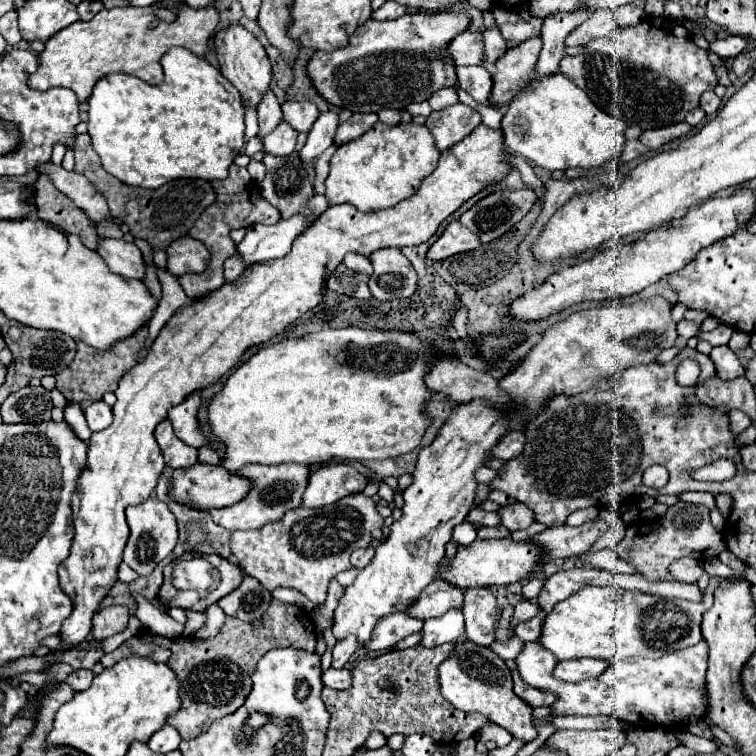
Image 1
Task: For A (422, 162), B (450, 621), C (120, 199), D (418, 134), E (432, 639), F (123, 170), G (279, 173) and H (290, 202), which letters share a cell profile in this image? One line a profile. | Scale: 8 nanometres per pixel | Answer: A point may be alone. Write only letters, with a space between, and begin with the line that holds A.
A D
B E
C
F
G H

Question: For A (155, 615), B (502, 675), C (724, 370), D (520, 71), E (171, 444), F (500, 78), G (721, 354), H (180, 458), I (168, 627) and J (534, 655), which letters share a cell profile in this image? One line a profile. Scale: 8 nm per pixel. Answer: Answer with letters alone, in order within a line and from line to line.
A I
B
C G
D F
E H
J

